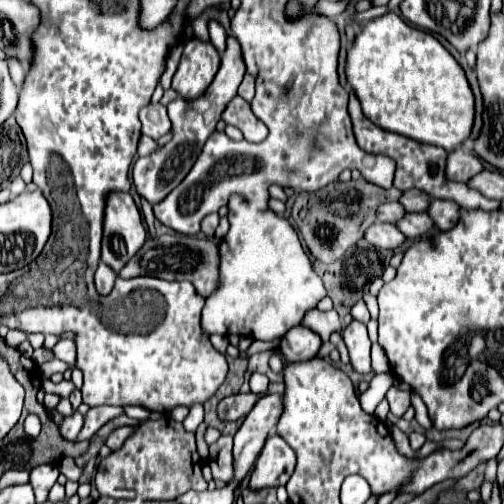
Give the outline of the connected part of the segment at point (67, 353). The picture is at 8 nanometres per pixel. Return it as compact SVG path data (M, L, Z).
M62 339L62 341L56 343L56 359L62 359L62 361L74 365L76 347L74 347L74 341L72 339Z

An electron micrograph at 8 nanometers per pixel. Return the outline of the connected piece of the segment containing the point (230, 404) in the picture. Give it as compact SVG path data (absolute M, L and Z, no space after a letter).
M248 393L248 395L230 395L226 399L220 401L218 405L218 415L220 419L226 419L226 421L236 421L240 417L246 417L250 413L250 409L256 405L256 401L260 397L264 397L266 393Z

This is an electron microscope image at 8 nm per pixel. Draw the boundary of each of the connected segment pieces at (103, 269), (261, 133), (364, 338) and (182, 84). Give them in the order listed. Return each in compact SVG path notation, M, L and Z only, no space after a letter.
M98 263L98 269L96 269L96 277L94 277L94 283L96 283L96 289L100 295L108 295L114 287L114 281L116 281L116 273L106 267L106 263Z
M234 97L226 111L222 113L222 119L228 123L228 125L234 125L238 127L242 133L244 133L244 139L250 141L250 143L260 143L266 139L268 135L268 129L266 125L250 111L250 103L244 101L242 97Z
M352 321L344 333L344 343L350 351L350 361L352 361L352 367L358 371L358 373L370 373L372 367L370 367L370 339L368 339L368 333L366 333L366 325L360 323L360 321Z
M192 37L184 45L178 71L172 79L172 89L176 89L184 99L196 99L208 89L218 67L220 55L214 45L210 41Z

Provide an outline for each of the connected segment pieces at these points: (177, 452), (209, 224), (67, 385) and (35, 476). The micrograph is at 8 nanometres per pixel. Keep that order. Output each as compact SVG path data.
M156 419L156 421L142 421L136 431L126 439L126 443L118 449L112 451L106 459L100 461L94 483L96 489L100 491L100 495L106 497L114 497L114 499L146 499L146 501L164 501L164 499L174 499L190 489L194 491L204 491L206 489L206 481L202 477L202 469L200 463L196 463L192 459L192 449L194 447L194 437L176 421L172 419Z
M218 213L207 215L201 222L201 231L206 235L213 236L219 224L219 219L220 216Z
M43 379L41 387L44 387L46 393L56 393L62 398L68 398L75 389L71 380L63 380L58 384L54 384L50 379Z
M40 465L40 467L32 469L30 485L34 487L38 503L44 503L48 499L48 491L56 483L58 475L60 475L60 471L58 471L56 465Z

